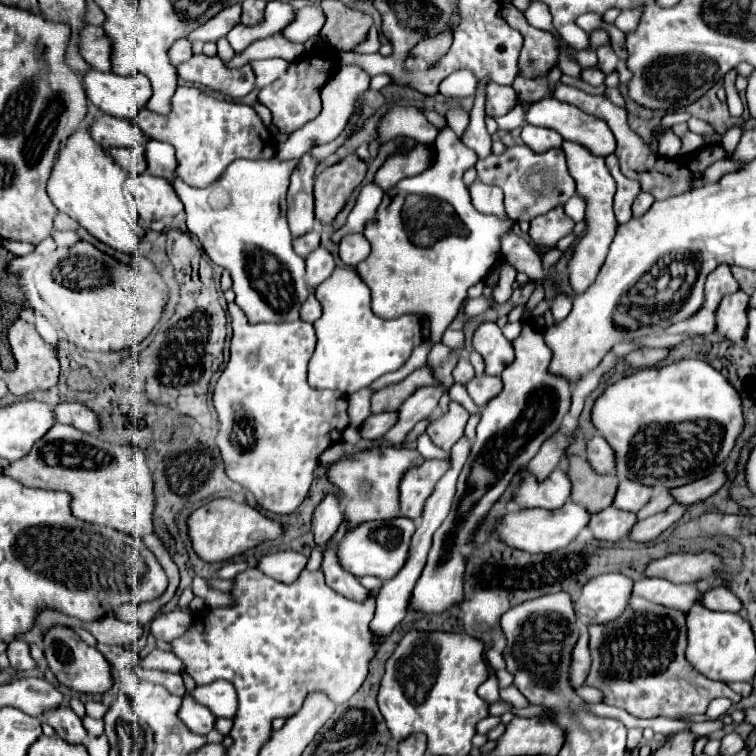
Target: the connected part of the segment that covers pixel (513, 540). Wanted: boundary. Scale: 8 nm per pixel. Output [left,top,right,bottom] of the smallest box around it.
[496,500,588,554]

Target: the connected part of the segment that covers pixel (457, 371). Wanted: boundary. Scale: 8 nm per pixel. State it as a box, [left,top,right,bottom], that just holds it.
[454,358,474,384]

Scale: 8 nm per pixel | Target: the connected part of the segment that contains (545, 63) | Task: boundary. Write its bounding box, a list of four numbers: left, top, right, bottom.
[502,4,558,78]

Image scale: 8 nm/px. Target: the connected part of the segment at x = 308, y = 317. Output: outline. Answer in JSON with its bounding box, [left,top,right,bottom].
[300,294,322,322]

